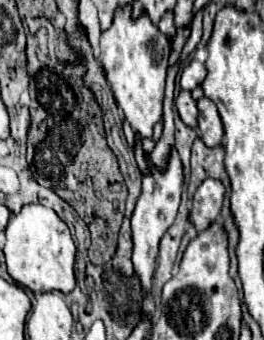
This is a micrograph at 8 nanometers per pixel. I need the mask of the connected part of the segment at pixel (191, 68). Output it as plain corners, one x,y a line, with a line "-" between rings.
193,59
185,69
183,69
183,73
181,73
181,89
195,89
195,87
199,87
201,83
203,83
203,79
205,79
205,75
207,75
207,69
205,69
205,65
203,63
199,63
197,59

